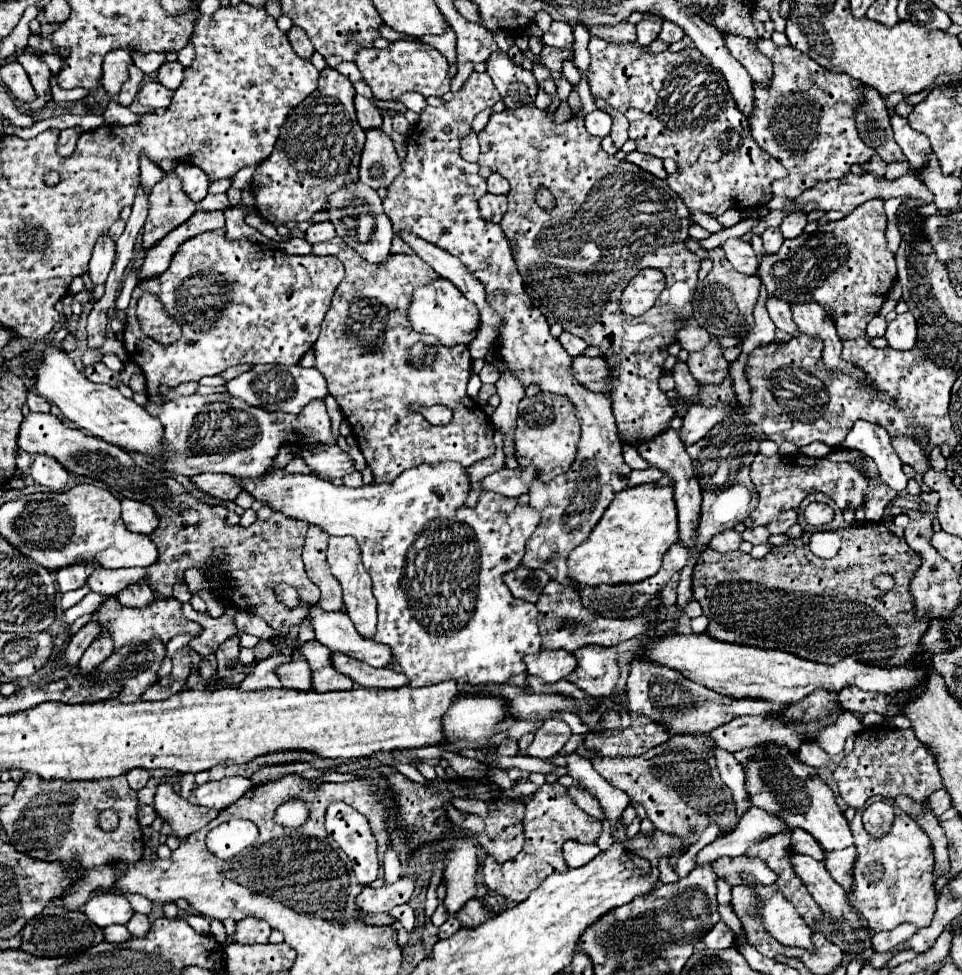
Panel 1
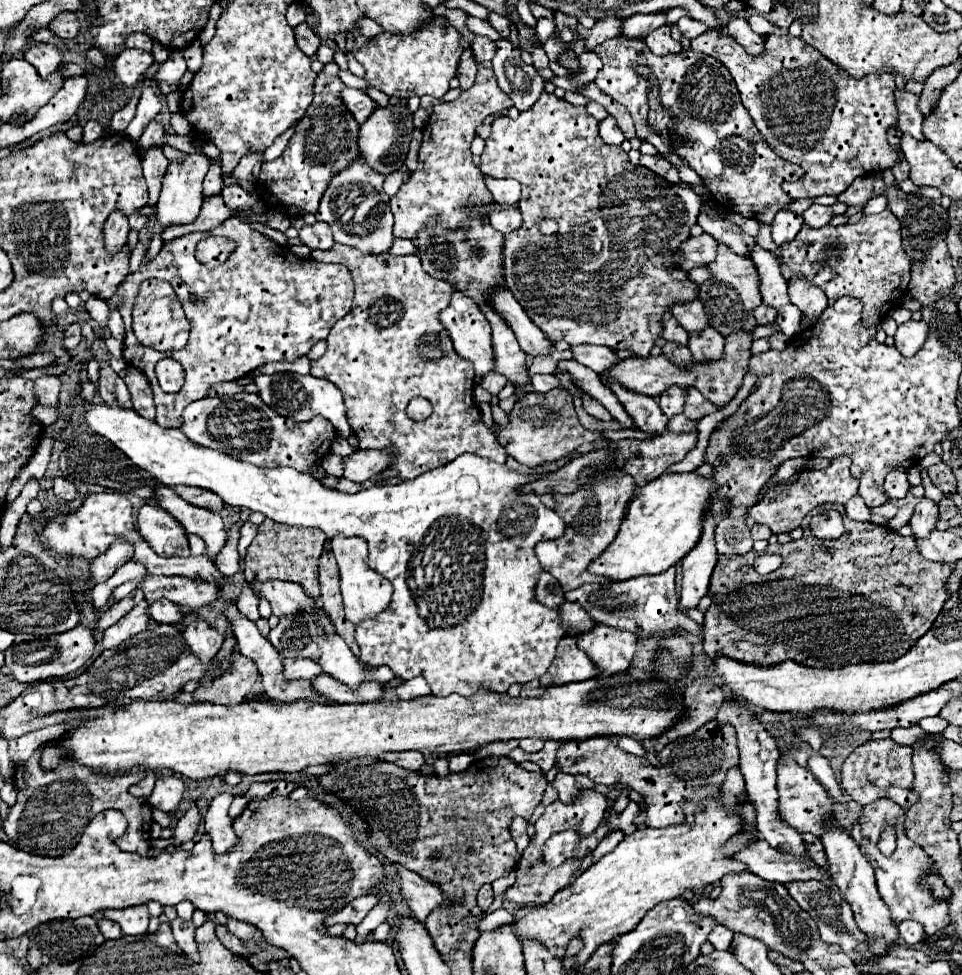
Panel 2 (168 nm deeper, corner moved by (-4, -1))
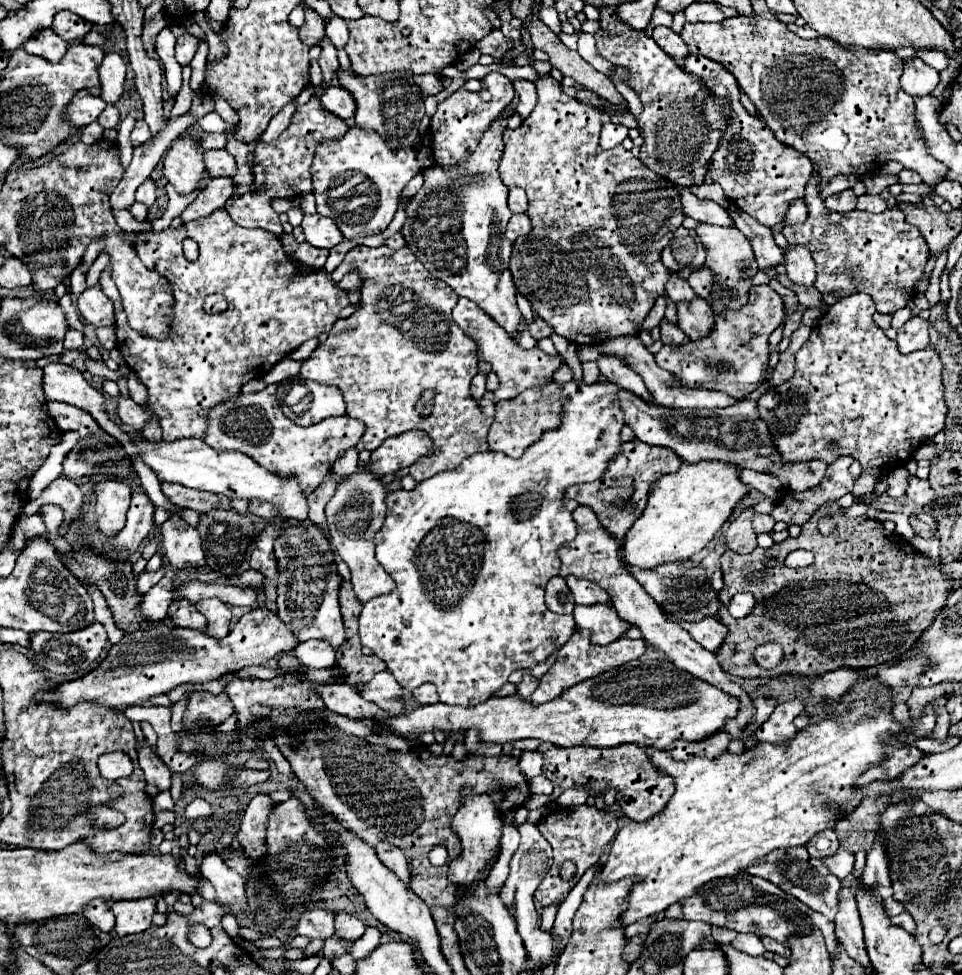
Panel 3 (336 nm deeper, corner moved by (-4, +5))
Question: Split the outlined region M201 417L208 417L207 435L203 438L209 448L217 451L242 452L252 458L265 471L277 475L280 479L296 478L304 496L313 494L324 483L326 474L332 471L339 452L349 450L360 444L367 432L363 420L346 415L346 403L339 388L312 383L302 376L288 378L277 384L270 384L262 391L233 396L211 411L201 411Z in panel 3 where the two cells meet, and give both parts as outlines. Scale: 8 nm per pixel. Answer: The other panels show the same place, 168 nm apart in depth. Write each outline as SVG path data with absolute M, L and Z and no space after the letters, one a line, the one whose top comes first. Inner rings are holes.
M299 375L279 383L277 397L286 418L297 426L309 427L330 417L346 415L339 388L312 383Z
M275 383L255 393L240 393L233 396L231 400L225 400L224 403L218 404L211 411L201 411L201 417L206 415L209 423L207 435L203 440L209 448L214 448L217 451L242 452L245 456L255 460L259 467L265 468L265 471L277 475L280 479L296 478L304 496L309 496L324 483L326 474L332 471L333 465L336 463L337 454L360 444L367 428L363 420L357 420L347 415L330 417L309 427L297 426L282 412L277 397L278 387L279 384Z

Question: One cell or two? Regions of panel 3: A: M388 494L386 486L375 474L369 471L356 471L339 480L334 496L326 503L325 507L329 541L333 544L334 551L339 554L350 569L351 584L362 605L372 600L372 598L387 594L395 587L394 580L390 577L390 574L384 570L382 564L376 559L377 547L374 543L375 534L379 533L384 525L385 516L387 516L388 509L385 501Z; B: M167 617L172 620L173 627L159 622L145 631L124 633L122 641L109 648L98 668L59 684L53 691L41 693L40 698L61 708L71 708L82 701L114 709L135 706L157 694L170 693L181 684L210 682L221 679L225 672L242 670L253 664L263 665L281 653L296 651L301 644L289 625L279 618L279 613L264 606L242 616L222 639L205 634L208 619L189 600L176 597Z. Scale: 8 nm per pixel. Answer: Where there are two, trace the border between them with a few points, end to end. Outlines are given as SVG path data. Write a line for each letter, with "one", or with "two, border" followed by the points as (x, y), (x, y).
A: one
B: two, border (173, 627), (187, 627), (204, 633)

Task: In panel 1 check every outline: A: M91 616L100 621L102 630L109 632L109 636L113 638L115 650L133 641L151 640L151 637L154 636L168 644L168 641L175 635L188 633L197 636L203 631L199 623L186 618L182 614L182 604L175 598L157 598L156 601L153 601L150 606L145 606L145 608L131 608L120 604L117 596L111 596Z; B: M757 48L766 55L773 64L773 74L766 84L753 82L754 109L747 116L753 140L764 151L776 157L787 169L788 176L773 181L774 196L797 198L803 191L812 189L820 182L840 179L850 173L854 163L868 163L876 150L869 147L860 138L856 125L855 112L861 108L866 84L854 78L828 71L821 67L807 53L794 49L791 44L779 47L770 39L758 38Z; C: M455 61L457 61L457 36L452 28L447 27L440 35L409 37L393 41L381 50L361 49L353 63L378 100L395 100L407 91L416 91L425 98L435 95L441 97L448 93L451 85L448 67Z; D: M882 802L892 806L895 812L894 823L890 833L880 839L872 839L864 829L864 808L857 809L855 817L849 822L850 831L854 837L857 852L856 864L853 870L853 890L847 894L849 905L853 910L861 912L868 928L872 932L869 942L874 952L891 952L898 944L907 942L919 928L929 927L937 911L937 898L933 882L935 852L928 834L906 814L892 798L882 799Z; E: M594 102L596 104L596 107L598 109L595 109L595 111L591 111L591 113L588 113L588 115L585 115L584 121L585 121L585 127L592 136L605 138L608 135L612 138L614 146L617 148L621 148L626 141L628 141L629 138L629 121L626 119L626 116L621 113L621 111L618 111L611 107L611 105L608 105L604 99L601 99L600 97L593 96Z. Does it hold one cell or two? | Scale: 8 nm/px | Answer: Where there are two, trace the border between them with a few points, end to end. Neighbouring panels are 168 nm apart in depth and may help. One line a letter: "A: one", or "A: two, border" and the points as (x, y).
A: one
B: one
C: two, border (418, 38), (435, 48), (451, 63)
D: two, border (919, 927), (911, 922), (902, 922), (887, 930), (872, 933)
E: two, border (598, 109), (605, 111), (612, 119), (609, 134)

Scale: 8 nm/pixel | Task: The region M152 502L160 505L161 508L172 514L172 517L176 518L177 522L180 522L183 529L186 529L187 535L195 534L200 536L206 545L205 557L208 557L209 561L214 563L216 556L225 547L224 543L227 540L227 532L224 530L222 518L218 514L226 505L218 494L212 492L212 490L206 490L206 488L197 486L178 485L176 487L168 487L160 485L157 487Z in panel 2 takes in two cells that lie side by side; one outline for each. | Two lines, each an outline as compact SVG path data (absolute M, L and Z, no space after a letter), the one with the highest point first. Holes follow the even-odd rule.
M166 485L157 487L152 502L172 514L172 517L180 522L183 529L186 529L187 535L200 536L206 545L205 557L214 563L216 556L225 547L224 543L227 540L227 532L224 530L222 518L218 513L207 508L193 506L177 496L173 487Z
M178 485L173 487L173 490L184 501L193 506L199 506L199 508L207 508L219 513L226 506L224 500L218 494L212 492L212 490L206 490L206 488Z

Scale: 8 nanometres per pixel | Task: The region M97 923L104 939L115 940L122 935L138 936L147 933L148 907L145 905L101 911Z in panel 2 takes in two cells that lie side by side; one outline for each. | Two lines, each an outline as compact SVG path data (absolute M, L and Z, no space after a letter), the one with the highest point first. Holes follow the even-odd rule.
M145 905L107 909L101 911L99 918L117 922L117 925L122 929L123 935L138 936L147 933L149 925L149 912L148 907Z
M97 918L97 923L100 929L101 934L103 934L104 939L115 940L117 938L121 938L123 935L122 929L117 925L117 922L113 920L108 920L105 918Z

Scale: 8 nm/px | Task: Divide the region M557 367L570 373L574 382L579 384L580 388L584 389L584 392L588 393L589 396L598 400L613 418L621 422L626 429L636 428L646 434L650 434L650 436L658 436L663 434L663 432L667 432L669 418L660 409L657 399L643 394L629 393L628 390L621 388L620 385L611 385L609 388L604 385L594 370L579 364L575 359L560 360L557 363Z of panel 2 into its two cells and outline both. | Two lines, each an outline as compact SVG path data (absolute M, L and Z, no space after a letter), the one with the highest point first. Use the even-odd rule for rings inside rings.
M575 359L560 360L557 363L557 367L570 373L574 382L579 384L580 388L584 389L584 392L588 393L589 396L598 400L613 418L621 422L626 429L635 428L632 420L625 413L624 407L618 401L617 396L614 395L611 388L604 385L594 370L579 364Z
M611 385L610 388L636 429L650 436L667 432L669 418L660 409L657 399L643 394L629 393L620 385Z

